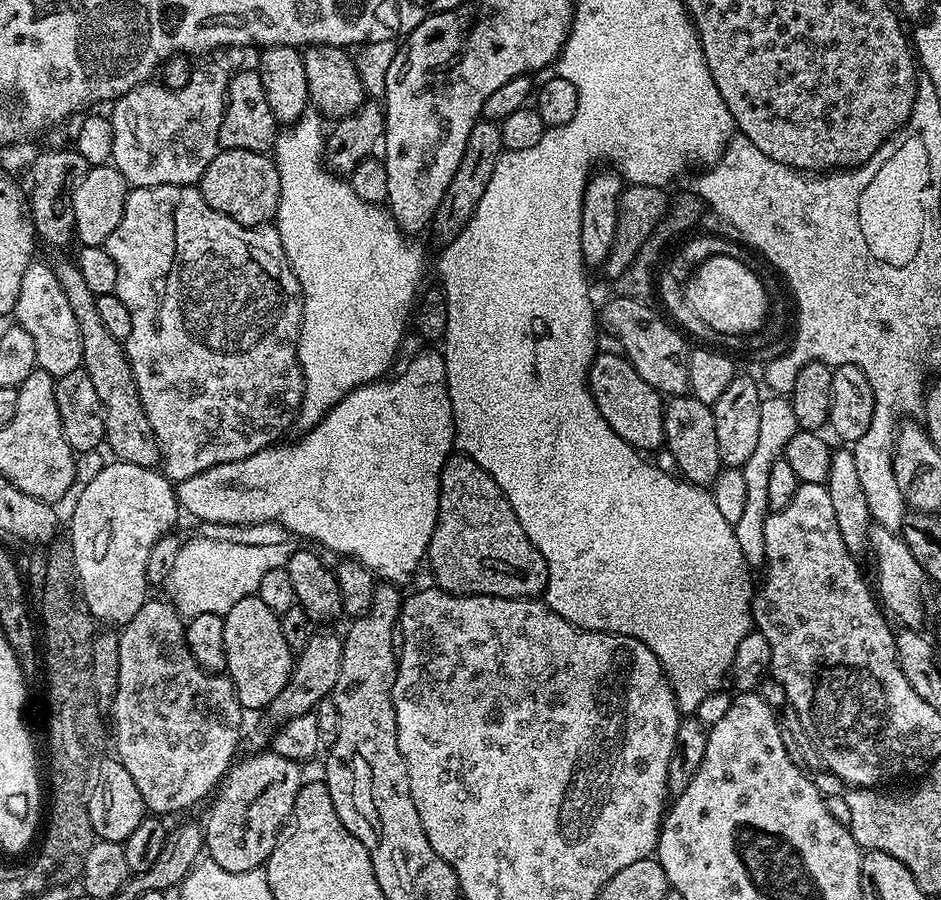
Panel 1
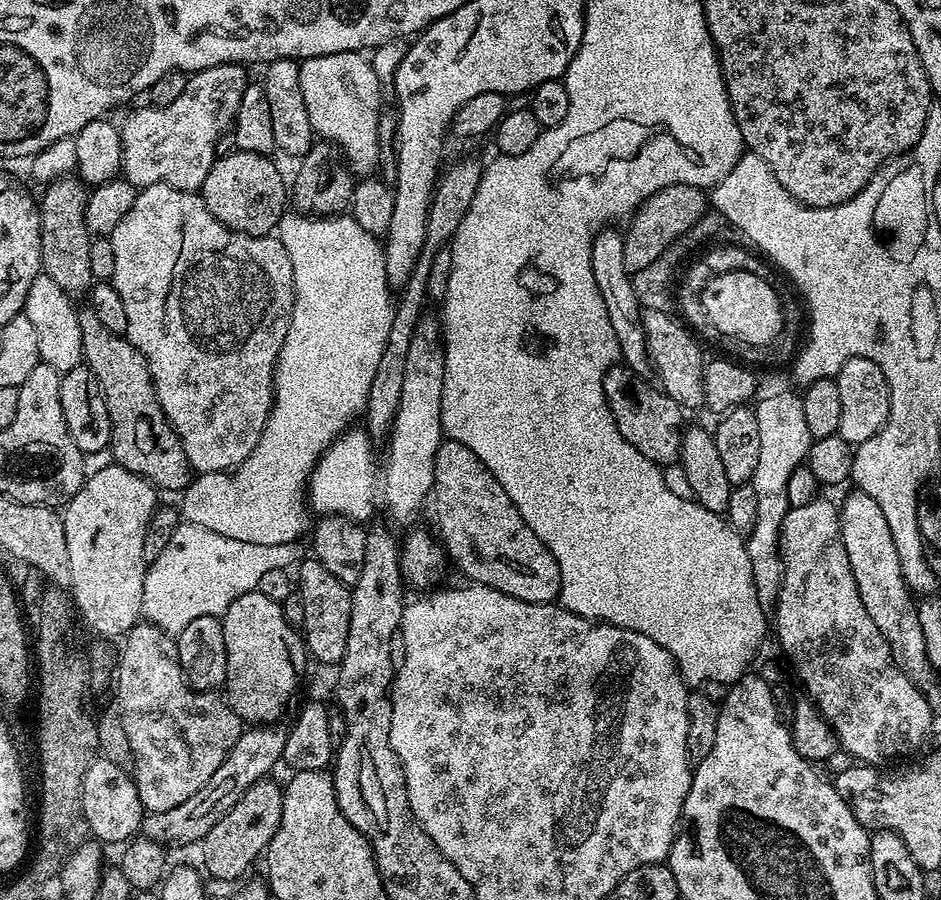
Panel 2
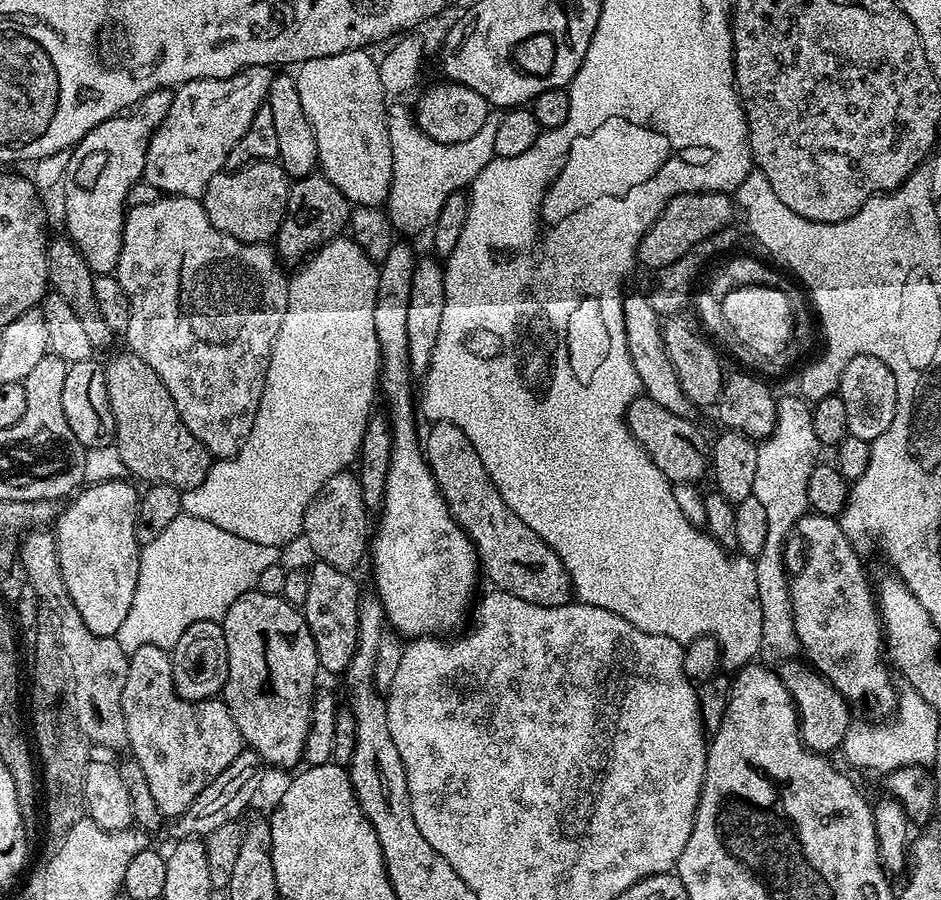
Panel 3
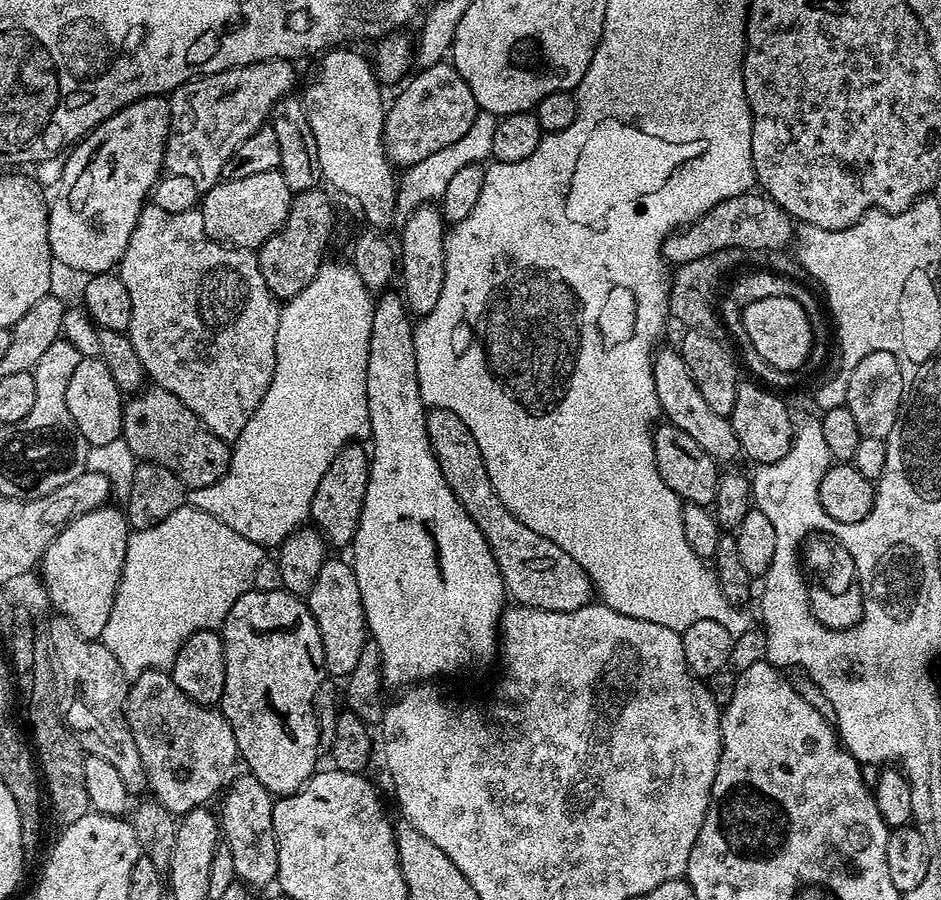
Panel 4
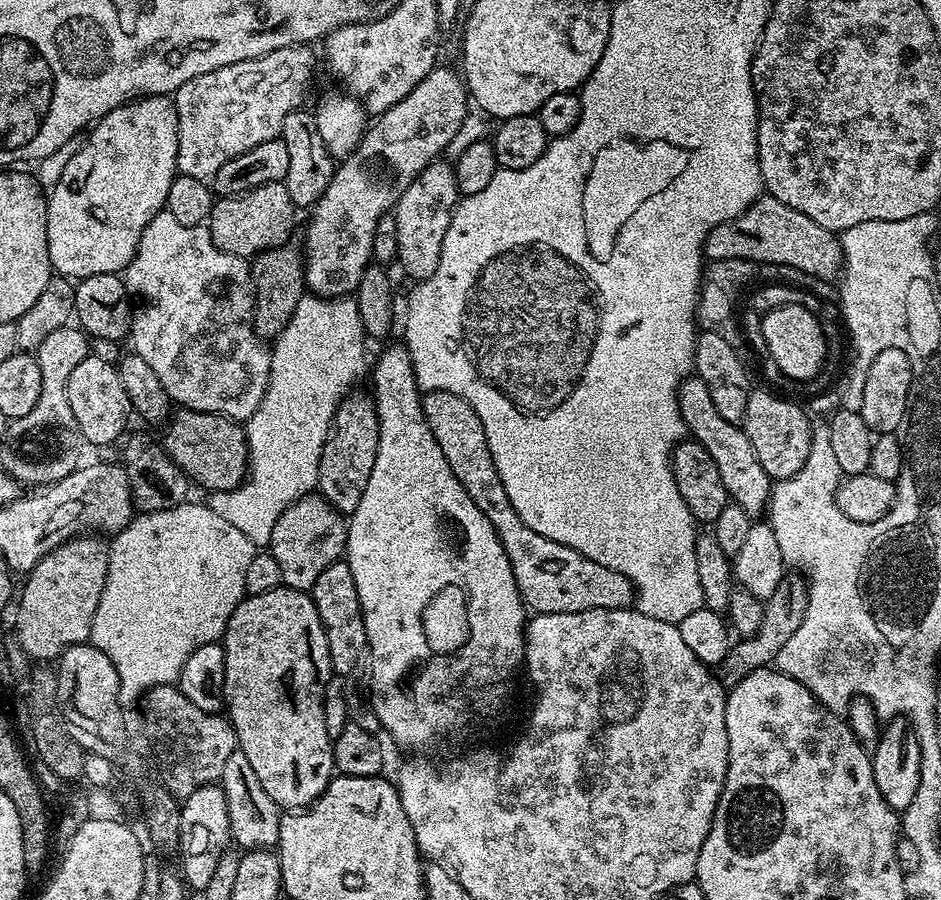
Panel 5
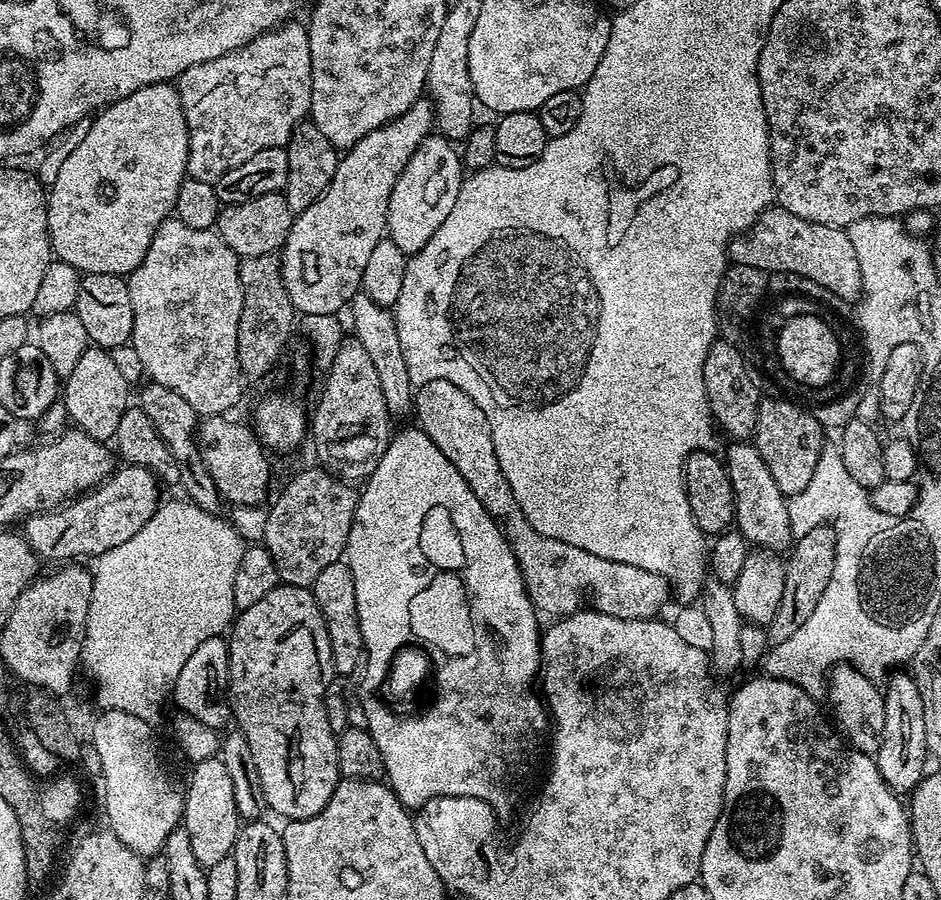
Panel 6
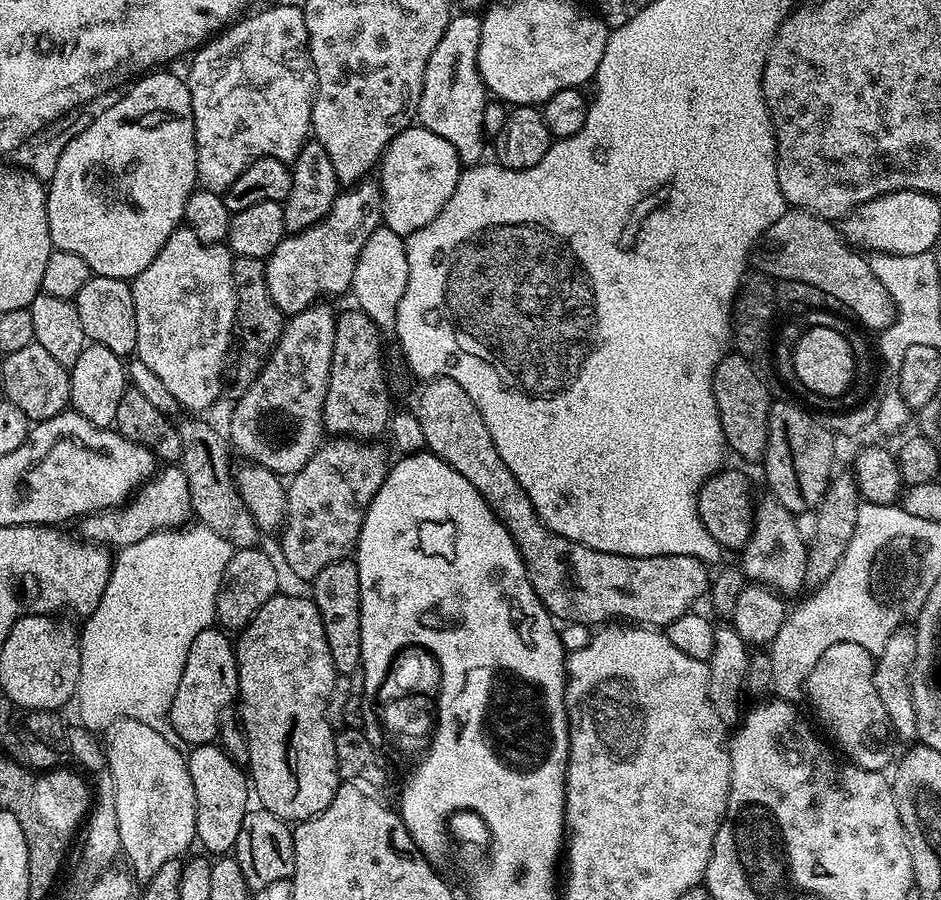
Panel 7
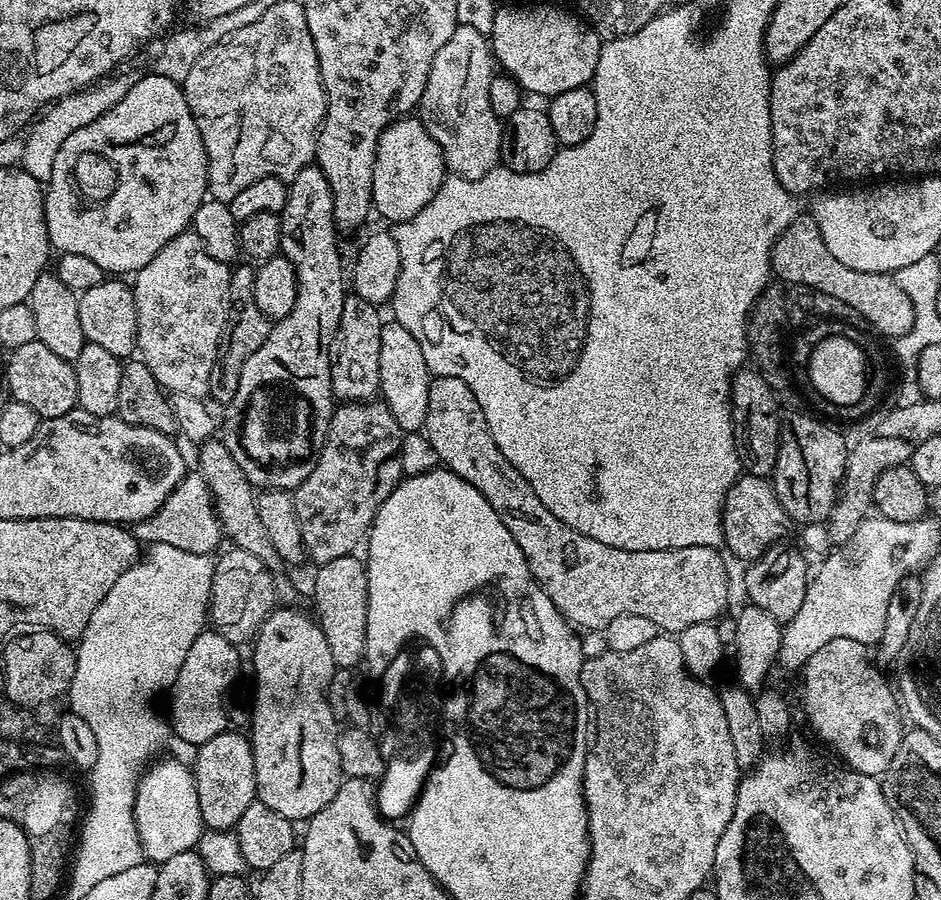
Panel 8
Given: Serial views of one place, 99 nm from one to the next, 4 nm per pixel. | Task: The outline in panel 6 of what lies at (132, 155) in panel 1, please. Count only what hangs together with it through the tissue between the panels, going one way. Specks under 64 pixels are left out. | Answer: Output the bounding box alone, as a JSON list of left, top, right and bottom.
[178,22,312,185]

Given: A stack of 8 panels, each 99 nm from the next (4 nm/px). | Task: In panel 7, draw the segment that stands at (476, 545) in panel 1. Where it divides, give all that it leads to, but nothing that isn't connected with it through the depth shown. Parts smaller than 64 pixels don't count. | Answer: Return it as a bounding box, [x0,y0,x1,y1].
[414,376,710,626]

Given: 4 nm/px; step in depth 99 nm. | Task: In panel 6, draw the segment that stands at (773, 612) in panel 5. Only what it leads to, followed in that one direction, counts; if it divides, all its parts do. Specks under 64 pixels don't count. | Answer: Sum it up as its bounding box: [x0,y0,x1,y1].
[766,526,836,645]

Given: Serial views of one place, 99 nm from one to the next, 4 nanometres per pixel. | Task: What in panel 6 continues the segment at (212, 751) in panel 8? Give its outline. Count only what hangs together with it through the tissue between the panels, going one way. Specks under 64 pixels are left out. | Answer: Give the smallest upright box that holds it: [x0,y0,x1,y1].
[182,756,242,870]

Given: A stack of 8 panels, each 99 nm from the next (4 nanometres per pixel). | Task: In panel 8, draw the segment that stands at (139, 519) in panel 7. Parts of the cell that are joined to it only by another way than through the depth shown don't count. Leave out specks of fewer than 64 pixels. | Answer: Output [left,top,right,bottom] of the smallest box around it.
[134,474,222,556]

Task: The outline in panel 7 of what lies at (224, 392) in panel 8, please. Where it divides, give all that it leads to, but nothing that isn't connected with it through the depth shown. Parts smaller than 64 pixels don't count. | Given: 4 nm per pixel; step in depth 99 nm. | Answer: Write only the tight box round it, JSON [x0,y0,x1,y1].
[224,256,286,398]

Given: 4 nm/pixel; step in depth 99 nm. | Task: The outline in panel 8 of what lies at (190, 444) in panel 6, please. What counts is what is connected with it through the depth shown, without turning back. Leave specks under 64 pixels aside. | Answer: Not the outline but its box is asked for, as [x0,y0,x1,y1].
[198,438,296,605]

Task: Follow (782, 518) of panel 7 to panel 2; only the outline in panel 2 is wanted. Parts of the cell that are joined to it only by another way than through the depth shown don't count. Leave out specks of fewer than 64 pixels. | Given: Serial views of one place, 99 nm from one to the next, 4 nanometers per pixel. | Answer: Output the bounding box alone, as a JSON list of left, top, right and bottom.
[590,226,650,377]

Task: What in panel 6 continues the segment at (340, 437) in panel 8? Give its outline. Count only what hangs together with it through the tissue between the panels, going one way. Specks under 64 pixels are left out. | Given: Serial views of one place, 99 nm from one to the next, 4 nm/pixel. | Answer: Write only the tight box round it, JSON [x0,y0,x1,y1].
[262,466,358,589]

